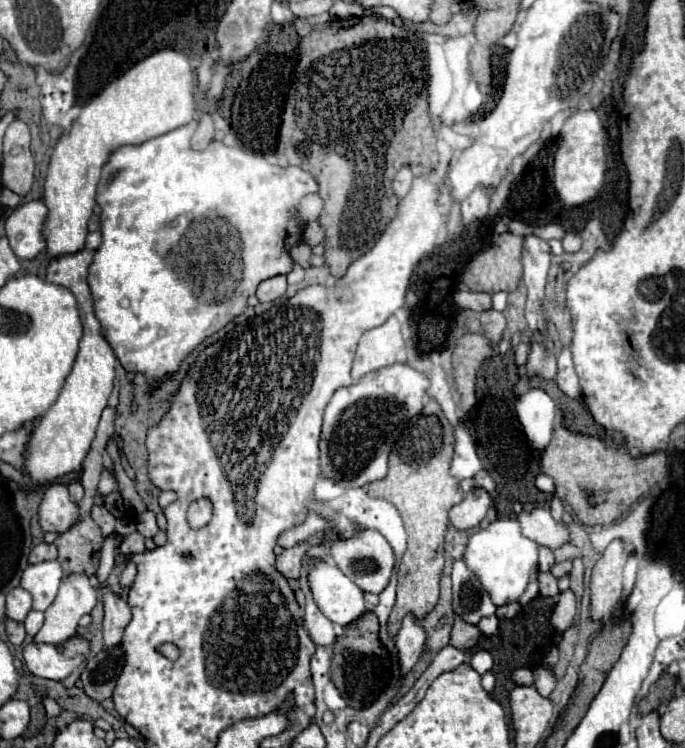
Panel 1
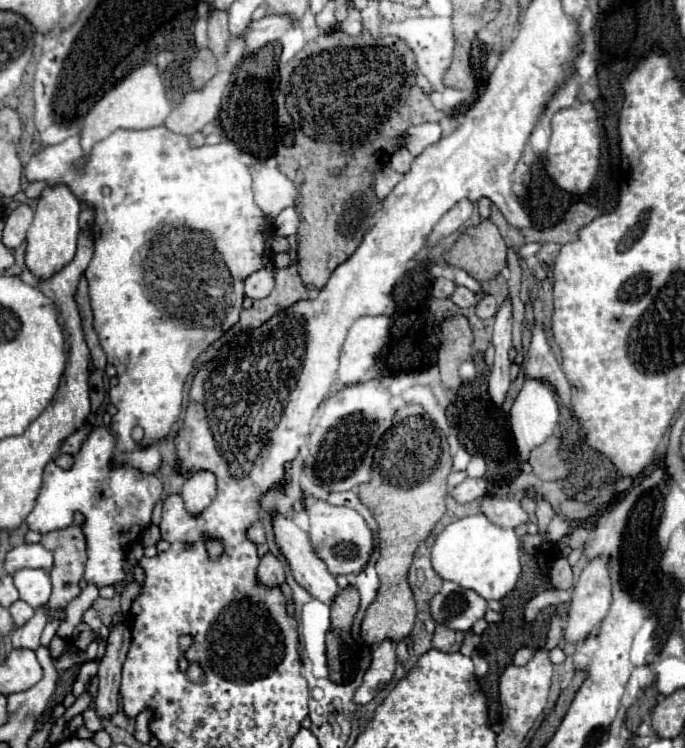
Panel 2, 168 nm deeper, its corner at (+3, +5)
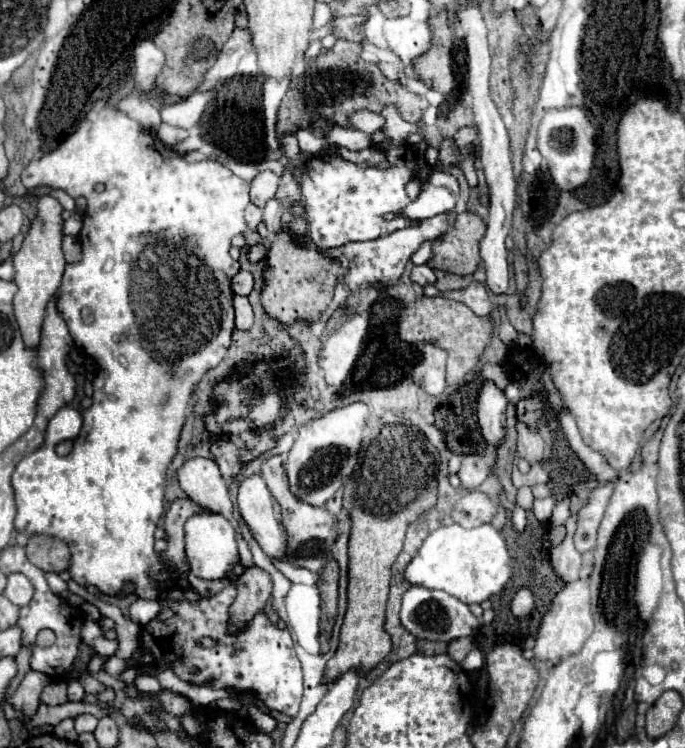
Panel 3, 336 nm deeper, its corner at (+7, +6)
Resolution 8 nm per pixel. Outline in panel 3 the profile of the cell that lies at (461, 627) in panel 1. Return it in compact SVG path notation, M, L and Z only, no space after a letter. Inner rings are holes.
M420 640L418 642L418 652L420 654L446 654L448 652L448 644L446 642L432 642L432 640Z

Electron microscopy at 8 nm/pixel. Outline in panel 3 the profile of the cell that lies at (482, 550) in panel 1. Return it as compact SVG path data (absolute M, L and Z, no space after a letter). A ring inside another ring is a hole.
M450 524L434 530L408 564L404 578L410 584L444 590L464 604L480 604L494 594L500 594L512 576L510 556L506 542L492 524L482 524L476 528L462 528L460 524Z

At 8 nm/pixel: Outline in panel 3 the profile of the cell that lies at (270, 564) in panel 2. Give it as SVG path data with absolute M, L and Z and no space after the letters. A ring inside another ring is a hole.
M250 566L244 570L244 574L236 580L238 596L230 608L232 624L240 626L248 622L256 612L264 608L268 598L272 596L272 578L266 570L258 566Z

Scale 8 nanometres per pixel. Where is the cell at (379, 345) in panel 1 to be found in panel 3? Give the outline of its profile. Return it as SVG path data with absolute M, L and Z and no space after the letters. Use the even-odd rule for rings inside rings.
M366 312L356 314L348 322L344 322L336 332L332 332L330 338L324 342L322 370L330 386L342 386L344 380L350 376L360 356L368 330L370 330L370 316Z

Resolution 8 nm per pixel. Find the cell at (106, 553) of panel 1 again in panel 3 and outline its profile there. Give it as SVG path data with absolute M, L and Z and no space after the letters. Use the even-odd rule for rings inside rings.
M30 670L24 680L20 682L18 690L12 698L8 698L8 704L14 706L16 712L20 712L24 718L32 718L38 712L40 706L40 694L52 680L44 672Z

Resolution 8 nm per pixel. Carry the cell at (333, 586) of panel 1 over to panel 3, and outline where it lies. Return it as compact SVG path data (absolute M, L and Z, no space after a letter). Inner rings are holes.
M250 476L240 482L238 508L252 536L270 558L286 558L286 530L274 512L274 498L262 476Z

